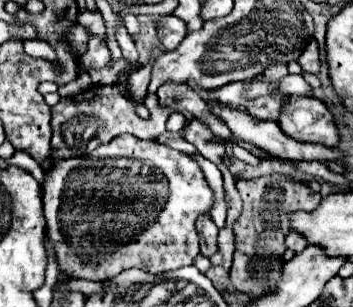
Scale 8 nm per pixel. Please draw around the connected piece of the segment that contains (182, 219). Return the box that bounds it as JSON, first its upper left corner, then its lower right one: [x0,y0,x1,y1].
[43,137,213,282]

